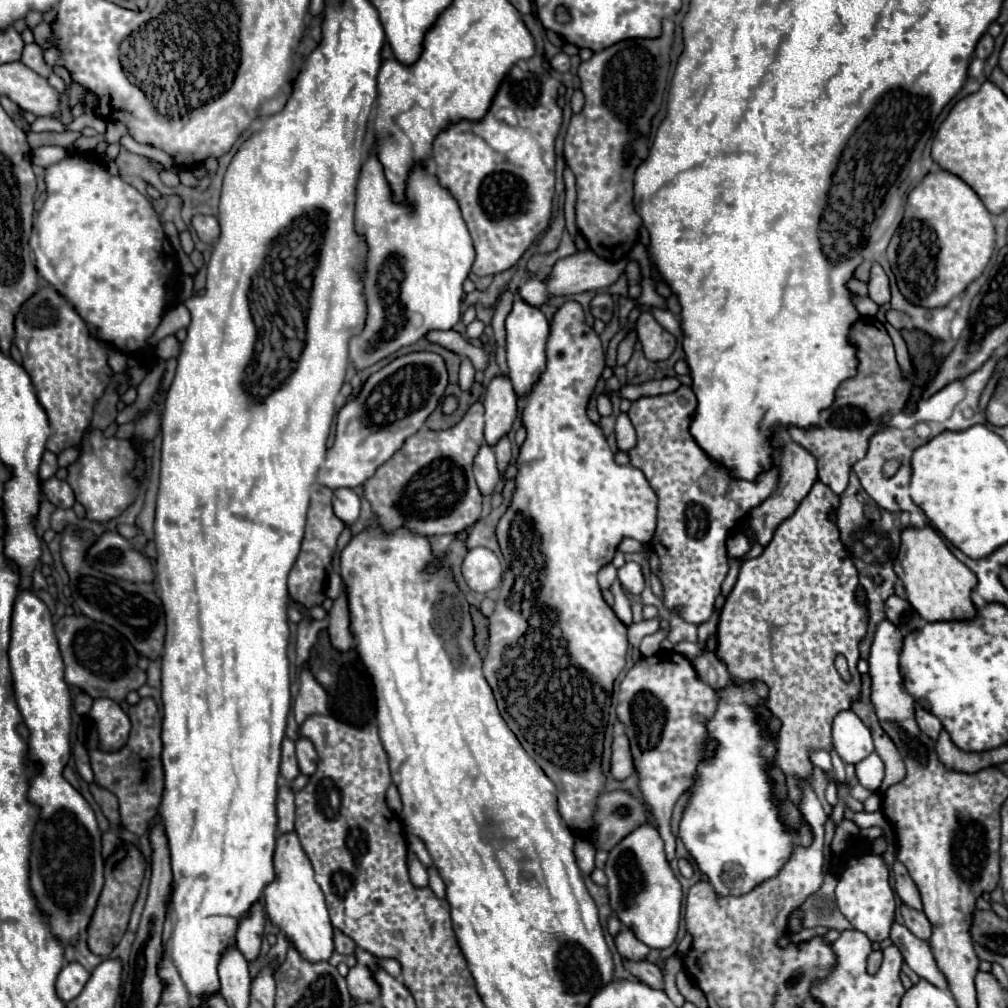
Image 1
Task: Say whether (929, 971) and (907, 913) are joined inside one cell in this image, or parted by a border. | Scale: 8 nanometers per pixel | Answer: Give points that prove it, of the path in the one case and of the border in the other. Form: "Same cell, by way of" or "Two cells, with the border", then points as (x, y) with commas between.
Two cells, with the border (903, 923), (914, 936), (929, 943)

